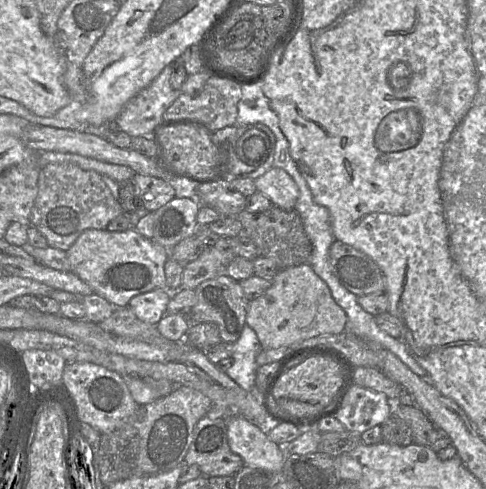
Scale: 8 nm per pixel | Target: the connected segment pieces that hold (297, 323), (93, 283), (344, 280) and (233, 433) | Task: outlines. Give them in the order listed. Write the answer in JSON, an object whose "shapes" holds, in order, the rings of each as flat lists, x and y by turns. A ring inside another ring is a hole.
{"shapes":[[[308,263,281,269,266,292,249,302,246,314,246,325,254,330,262,349,288,347,320,335,338,335,345,331,346,323,346,313]],[[87,229,81,233,66,254,71,272,115,308,126,307,130,299,139,294,154,289,166,289,164,266,169,257,169,249,143,237,135,229]],[[335,240,329,250,329,261,340,283,353,294,385,293,386,280,381,268,362,251]],[[230,416,227,419,227,439,231,451,240,456,244,465,269,472,281,472,285,463,282,447,271,441,268,435,256,424,242,416]]]}

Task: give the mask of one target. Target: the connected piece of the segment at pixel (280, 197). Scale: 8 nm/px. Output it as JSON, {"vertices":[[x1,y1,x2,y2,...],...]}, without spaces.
{"vertices":[[271,168,254,179,257,191,266,195,273,205,293,210,299,197,299,188,293,178,281,168]]}

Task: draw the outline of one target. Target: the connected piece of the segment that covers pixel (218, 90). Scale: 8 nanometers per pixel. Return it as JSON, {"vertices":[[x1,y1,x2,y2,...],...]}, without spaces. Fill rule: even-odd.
{"vertices":[[209,76,199,95,189,96,180,92,175,101,165,111,163,122,169,123,169,120,174,120,200,126,205,128,211,136,217,130,236,125,238,103,241,95,241,85,227,79]]}

